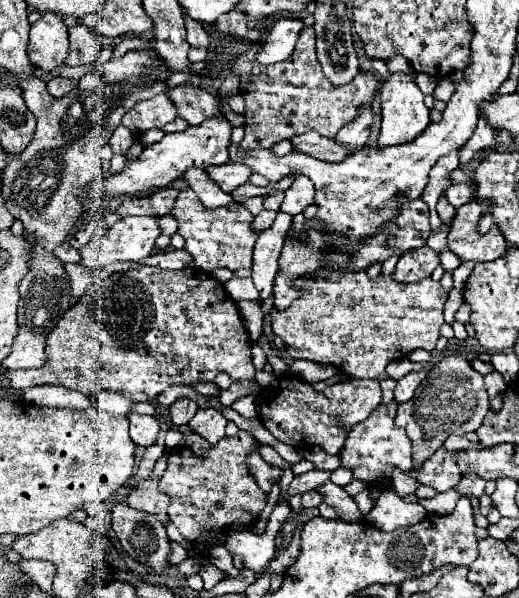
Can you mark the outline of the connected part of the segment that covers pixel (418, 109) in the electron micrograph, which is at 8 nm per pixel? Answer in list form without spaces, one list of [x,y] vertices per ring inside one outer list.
[[[392,74],[390,78],[386,78],[382,84],[382,90],[380,90],[380,98],[382,98],[382,128],[380,128],[380,136],[378,136],[380,148],[412,142],[428,128],[430,110],[426,108],[424,94],[416,86],[412,74],[408,74],[408,76],[406,74]]]

